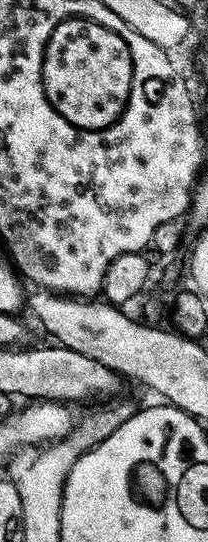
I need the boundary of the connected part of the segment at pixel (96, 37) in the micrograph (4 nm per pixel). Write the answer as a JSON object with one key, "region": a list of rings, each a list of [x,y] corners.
{"region":[[[65,23],[57,29],[57,33],[51,39],[51,47],[45,63],[47,91],[55,101],[55,105],[75,123],[85,127],[105,125],[128,103],[127,93],[131,91],[131,83],[134,83],[135,71],[135,64],[133,65],[129,55],[131,55],[130,47],[123,47],[123,43],[115,35],[103,31],[101,27],[91,23]]]}

